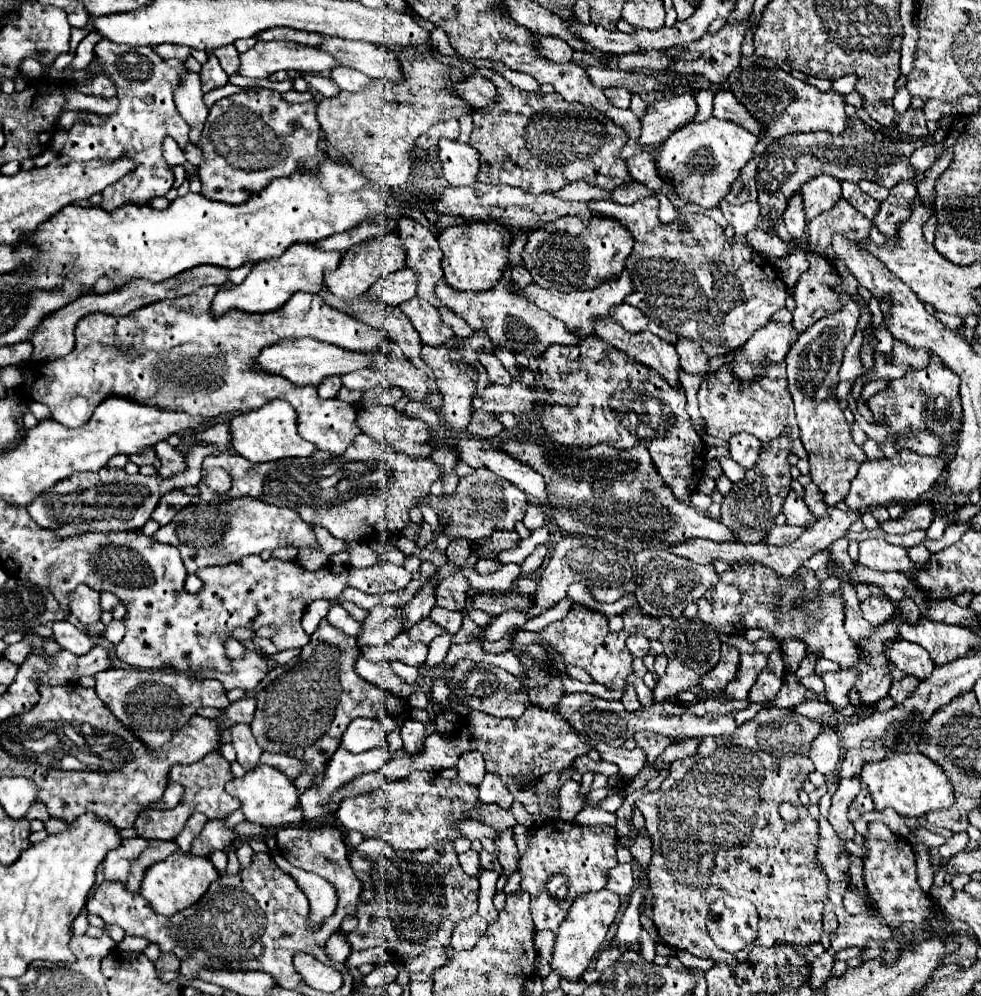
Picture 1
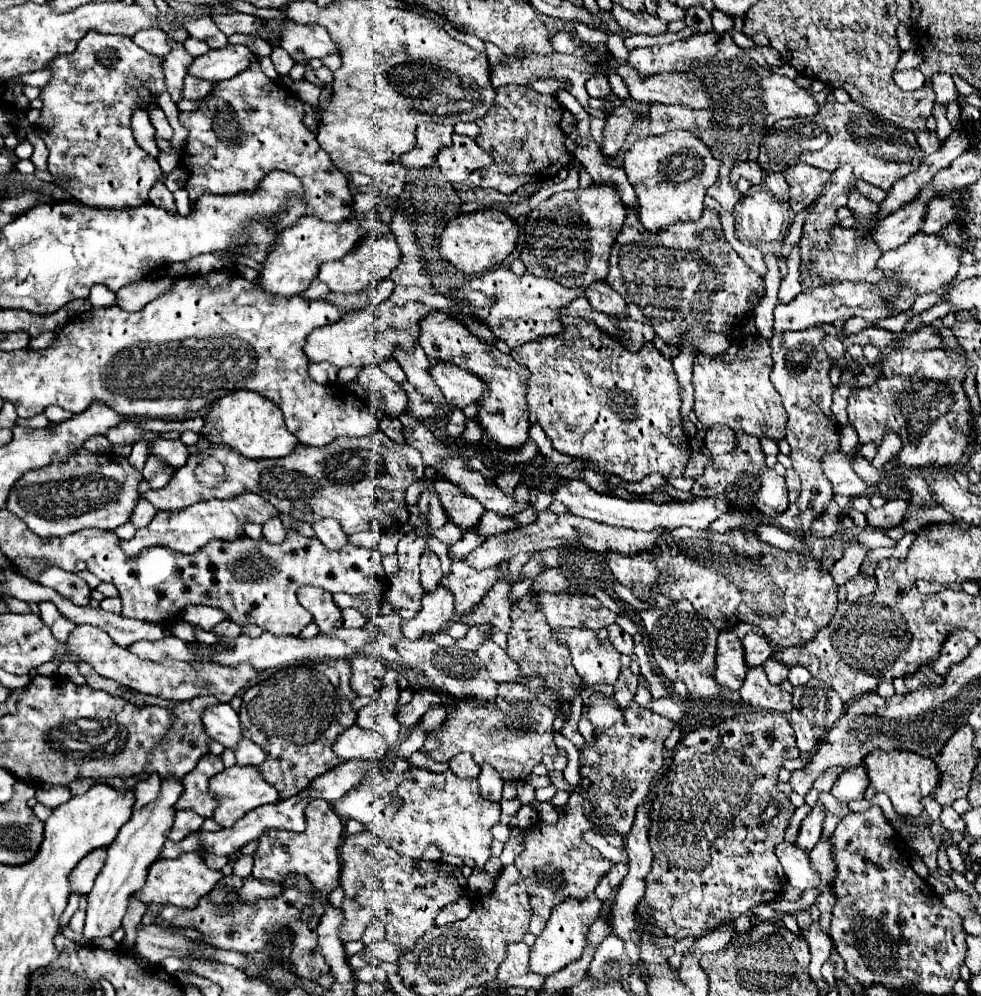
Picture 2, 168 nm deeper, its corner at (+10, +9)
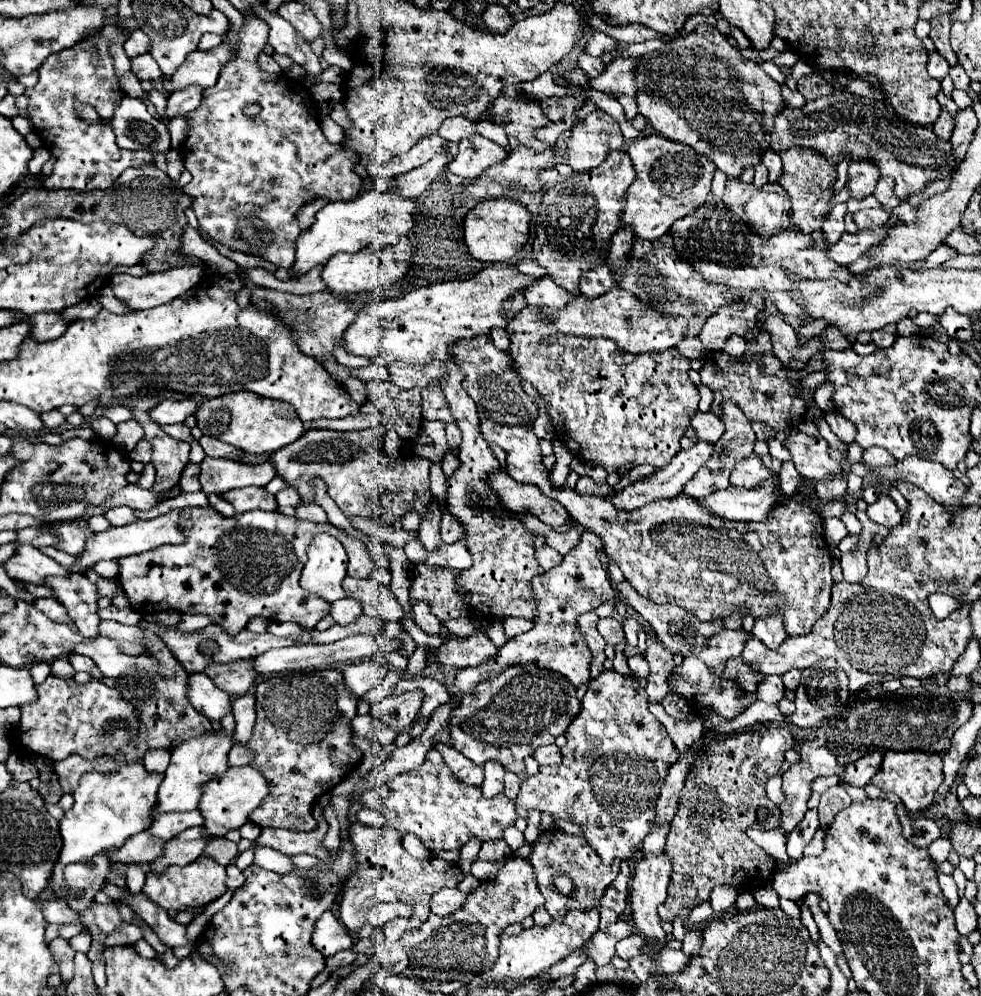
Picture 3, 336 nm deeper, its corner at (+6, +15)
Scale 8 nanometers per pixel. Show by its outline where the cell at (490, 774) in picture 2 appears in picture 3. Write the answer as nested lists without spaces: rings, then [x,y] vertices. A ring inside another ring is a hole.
[[[487,761],[483,765],[483,771],[485,771],[485,781],[481,783],[481,791],[485,797],[495,797],[497,793],[503,791],[505,769],[497,761]]]

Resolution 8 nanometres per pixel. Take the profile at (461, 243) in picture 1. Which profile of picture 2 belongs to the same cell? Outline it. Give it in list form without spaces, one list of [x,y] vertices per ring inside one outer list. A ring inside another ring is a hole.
[[[479,209],[473,213],[457,215],[445,225],[439,237],[439,253],[461,273],[477,275],[487,271],[489,267],[499,265],[515,249],[517,237],[519,237],[519,227],[509,215],[497,209]]]

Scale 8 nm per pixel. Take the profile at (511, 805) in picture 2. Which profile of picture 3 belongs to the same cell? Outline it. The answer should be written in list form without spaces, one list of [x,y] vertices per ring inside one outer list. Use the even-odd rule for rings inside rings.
[[[603,671],[597,679],[591,679],[589,681],[589,689],[583,697],[583,707],[579,711],[579,715],[573,719],[573,723],[569,725],[567,733],[567,745],[561,749],[563,753],[563,763],[559,767],[539,767],[539,773],[533,775],[533,777],[527,777],[523,783],[521,783],[521,791],[515,799],[515,805],[519,807],[525,807],[525,809],[539,809],[541,813],[549,813],[553,815],[555,819],[565,819],[565,821],[571,821],[571,823],[577,823],[581,829],[583,829],[583,837],[585,841],[595,849],[595,853],[601,857],[601,861],[605,865],[611,865],[613,861],[631,861],[639,855],[641,847],[643,847],[643,839],[651,833],[651,821],[655,821],[655,801],[659,799],[659,789],[663,787],[663,781],[667,777],[667,769],[677,761],[679,757],[679,751],[673,747],[673,741],[669,739],[665,727],[651,715],[649,711],[649,703],[647,703],[647,693],[645,689],[639,685],[639,681],[635,679],[627,679],[623,675],[619,675],[617,671]]]

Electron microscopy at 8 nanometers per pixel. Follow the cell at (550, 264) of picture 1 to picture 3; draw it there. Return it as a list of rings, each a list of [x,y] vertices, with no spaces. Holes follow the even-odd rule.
[[[611,151],[597,169],[573,175],[545,191],[535,215],[537,235],[533,241],[533,253],[537,263],[549,271],[551,279],[559,287],[567,289],[569,293],[577,293],[581,273],[605,263],[611,247],[611,237],[621,221],[625,189],[633,181],[635,169],[627,153]]]

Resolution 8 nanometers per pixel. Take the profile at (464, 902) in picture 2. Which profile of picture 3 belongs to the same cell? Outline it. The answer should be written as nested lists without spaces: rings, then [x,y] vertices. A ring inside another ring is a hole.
[[[441,889],[429,901],[431,913],[435,913],[435,915],[449,915],[449,913],[453,913],[453,911],[463,907],[465,897],[467,895],[463,891],[459,891],[459,889]]]

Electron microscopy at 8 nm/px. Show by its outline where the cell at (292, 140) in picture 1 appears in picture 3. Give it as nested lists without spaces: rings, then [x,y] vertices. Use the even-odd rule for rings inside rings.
[[[245,13],[245,23],[239,31],[239,41],[233,45],[235,57],[227,63],[215,87],[203,91],[203,101],[199,109],[187,113],[187,137],[181,143],[181,155],[185,159],[185,169],[193,175],[191,183],[183,187],[187,195],[193,197],[193,213],[199,219],[199,225],[219,243],[225,243],[233,251],[263,255],[267,261],[275,263],[277,267],[291,269],[295,263],[295,241],[299,237],[299,223],[297,211],[301,205],[325,197],[329,201],[349,201],[361,189],[361,179],[355,175],[353,165],[359,161],[349,149],[343,145],[333,145],[325,139],[319,115],[315,111],[313,99],[309,89],[299,83],[291,81],[287,75],[271,75],[265,73],[257,65],[257,55],[261,53],[263,45],[267,43],[267,23],[253,13]],[[257,103],[261,105],[261,113],[257,117],[245,117],[245,105]],[[239,219],[259,219],[259,223],[271,231],[275,237],[269,247],[251,249],[245,241],[237,239],[237,221]]]

